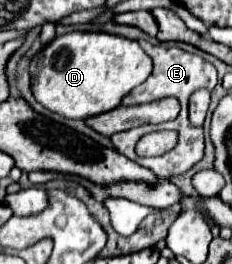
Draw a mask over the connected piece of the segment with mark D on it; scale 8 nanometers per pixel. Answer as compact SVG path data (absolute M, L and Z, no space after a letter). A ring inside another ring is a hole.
M70 31L64 35L54 37L48 45L44 45L32 59L30 59L30 79L32 79L32 93L38 103L42 103L48 111L62 115L66 119L88 119L100 113L106 113L120 105L120 99L128 95L134 87L144 83L152 73L152 59L140 49L138 41L100 33L100 31Z

